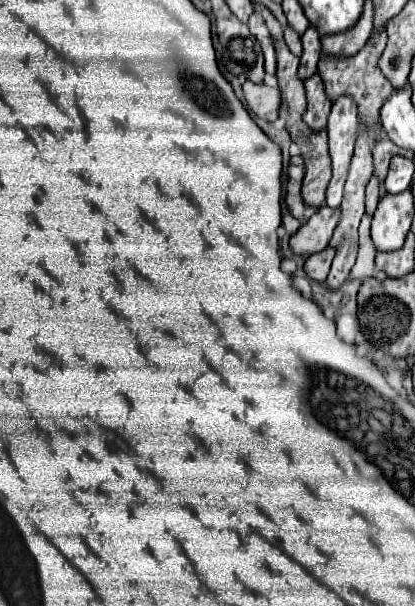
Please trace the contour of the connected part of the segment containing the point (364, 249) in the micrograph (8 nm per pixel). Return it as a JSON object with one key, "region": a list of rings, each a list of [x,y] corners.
{"region":[[[365,216],[359,224],[359,254],[357,254],[357,264],[353,266],[353,270],[349,274],[349,280],[373,278],[373,272],[375,272],[373,260],[375,260],[377,250],[369,238],[369,226],[371,226],[371,216]]]}

